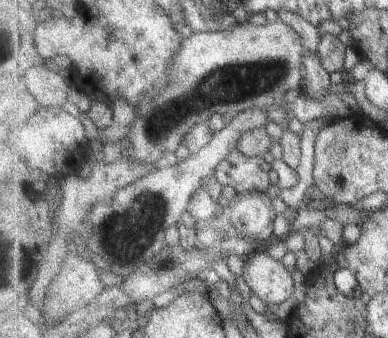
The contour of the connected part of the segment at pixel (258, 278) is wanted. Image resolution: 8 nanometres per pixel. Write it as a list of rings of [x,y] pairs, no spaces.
[[[265,248],[258,249],[253,255],[245,259],[244,278],[253,294],[270,305],[285,303],[287,299],[295,297],[296,281],[292,273],[285,266],[284,261],[277,261],[275,257],[271,257]]]

